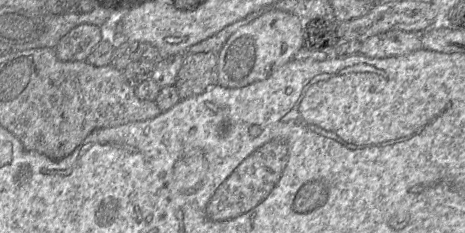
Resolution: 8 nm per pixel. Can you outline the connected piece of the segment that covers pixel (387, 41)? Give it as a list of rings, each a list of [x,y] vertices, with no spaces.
[[[389,30],[363,42],[359,53],[372,58],[400,56],[422,49],[422,33]]]

